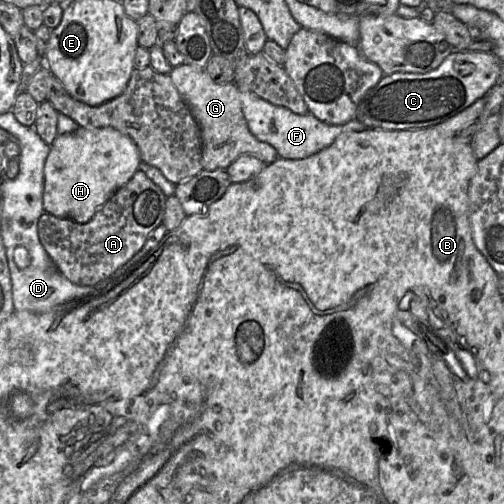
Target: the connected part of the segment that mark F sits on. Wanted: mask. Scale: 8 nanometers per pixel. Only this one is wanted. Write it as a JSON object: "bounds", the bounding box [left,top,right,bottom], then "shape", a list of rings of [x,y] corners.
{"bounds":[240,91,367,158],"shape":[[[240,91],[240,101],[250,132],[259,141],[266,142],[274,147],[279,158],[306,158],[331,145],[344,132],[367,129],[365,125],[356,119],[344,124],[332,125],[319,120],[309,112],[296,114],[285,107],[271,104],[249,92]]]}

